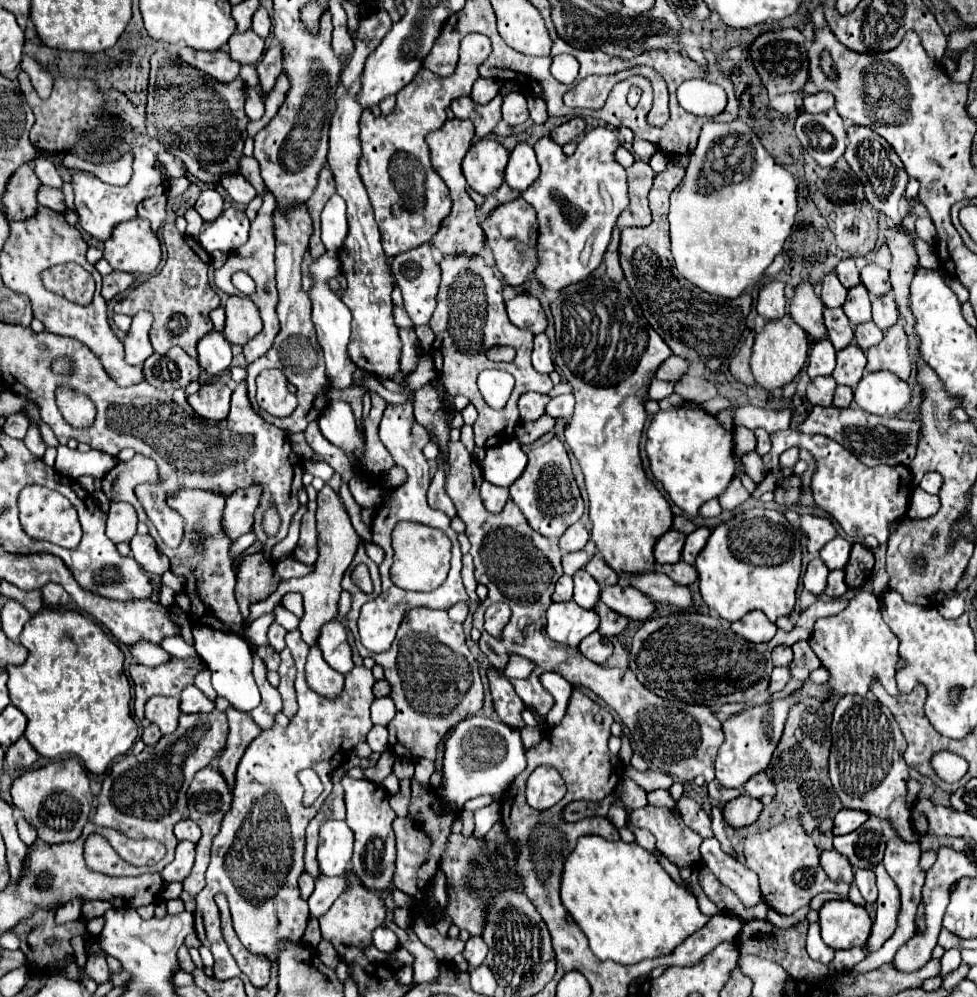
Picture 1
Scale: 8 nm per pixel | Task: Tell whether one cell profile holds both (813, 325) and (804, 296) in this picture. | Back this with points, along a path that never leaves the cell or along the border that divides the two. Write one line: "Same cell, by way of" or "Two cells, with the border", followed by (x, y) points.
Same cell, by way of (801, 311)

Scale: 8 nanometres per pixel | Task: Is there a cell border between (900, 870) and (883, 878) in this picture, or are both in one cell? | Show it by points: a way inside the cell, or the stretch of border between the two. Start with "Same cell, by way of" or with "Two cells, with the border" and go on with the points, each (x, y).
Two cells, with the border (870, 953), (879, 950), (895, 933), (895, 930), (898, 928), (898, 917), (900, 914), (899, 887), (887, 870), (885, 870), (882, 863)

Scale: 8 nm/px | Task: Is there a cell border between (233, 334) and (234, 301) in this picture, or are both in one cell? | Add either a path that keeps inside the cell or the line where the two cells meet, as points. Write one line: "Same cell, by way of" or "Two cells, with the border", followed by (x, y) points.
Same cell, by way of (232, 318)

